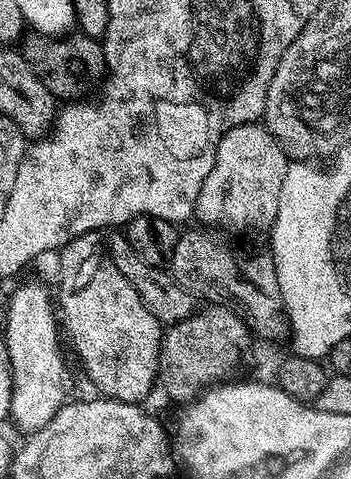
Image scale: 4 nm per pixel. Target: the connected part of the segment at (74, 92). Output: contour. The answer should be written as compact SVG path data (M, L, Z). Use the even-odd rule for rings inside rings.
M29 33L20 40L19 50L27 65L31 65L35 77L39 77L49 92L61 101L77 101L88 96L85 94L92 89L93 82L95 87L105 74L101 43L80 33L66 33L60 37Z

